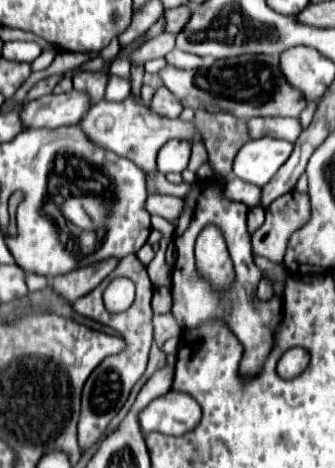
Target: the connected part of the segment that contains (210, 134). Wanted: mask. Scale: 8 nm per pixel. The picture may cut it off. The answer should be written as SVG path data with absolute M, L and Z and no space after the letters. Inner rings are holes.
M198 109L194 123L202 133L214 175L228 181L232 177L232 161L236 153L250 139L246 131L246 121L234 115L208 113Z

